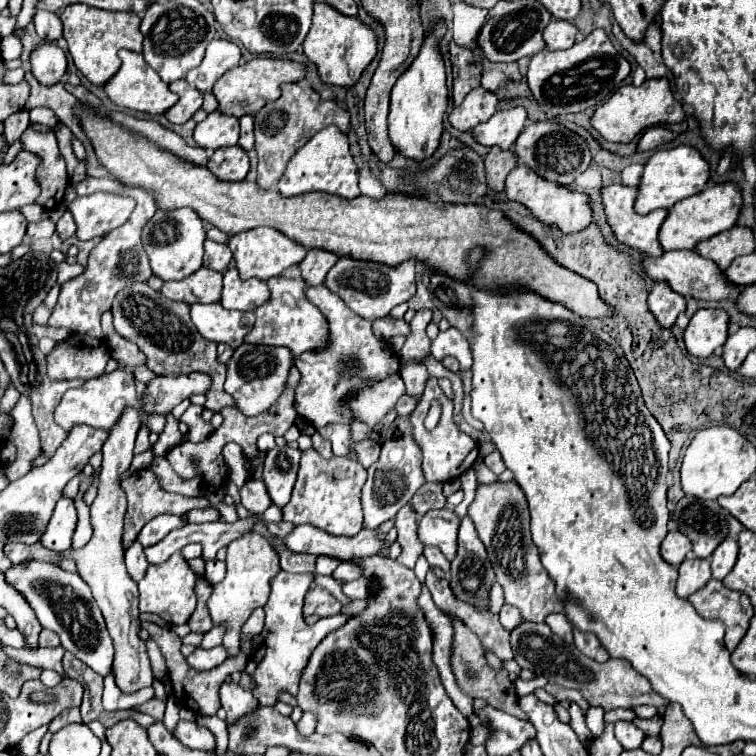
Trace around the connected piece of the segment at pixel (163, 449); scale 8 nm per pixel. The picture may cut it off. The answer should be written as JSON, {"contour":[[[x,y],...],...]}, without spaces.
{"contour":[[[171,412],[165,414],[165,420],[167,420],[167,422],[165,422],[165,428],[163,428],[163,432],[159,434],[159,440],[157,440],[155,446],[153,446],[155,456],[165,456],[173,446],[179,444],[179,438],[181,438],[181,432],[179,432],[177,422],[175,422],[175,418],[171,416]]]}

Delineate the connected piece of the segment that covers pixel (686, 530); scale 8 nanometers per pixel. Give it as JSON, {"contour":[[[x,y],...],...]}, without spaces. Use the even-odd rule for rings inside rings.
{"contour":[[[683,496],[677,502],[671,520],[675,520],[677,528],[691,540],[697,558],[709,558],[729,532],[727,512],[715,500]]]}

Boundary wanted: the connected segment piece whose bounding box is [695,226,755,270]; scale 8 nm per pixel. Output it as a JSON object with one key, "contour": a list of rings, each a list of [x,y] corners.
{"contour":[[[733,226],[709,240],[703,240],[695,248],[703,258],[717,262],[721,270],[725,270],[737,256],[751,254],[755,250],[753,230],[747,226]]]}

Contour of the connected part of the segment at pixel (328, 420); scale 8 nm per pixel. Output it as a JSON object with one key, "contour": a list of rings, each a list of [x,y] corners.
{"contour":[[[309,286],[307,298],[323,312],[329,322],[329,338],[325,348],[309,350],[295,358],[295,366],[301,372],[301,382],[295,392],[295,404],[299,416],[303,416],[315,428],[327,424],[353,424],[355,416],[347,406],[347,398],[399,370],[399,358],[389,350],[389,344],[377,340],[371,322],[365,322],[361,316],[351,312],[345,302],[331,290],[321,286]]]}

